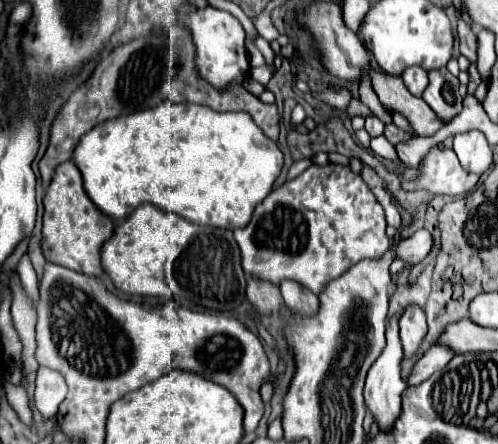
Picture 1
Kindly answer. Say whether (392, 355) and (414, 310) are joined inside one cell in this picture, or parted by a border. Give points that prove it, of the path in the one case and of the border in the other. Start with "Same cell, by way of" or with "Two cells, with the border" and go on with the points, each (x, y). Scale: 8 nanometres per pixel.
Two cells, with the border (402, 309), (403, 315), (399, 322), (399, 332), (405, 357)

